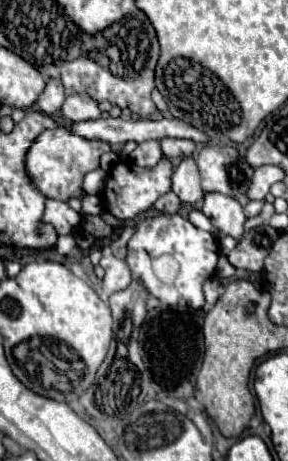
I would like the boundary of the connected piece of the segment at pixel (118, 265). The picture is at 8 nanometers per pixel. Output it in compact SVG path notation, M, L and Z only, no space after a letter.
M111 251L103 253L101 267L105 269L103 287L101 287L101 299L109 299L111 293L117 293L117 291L123 291L123 289L129 287L131 269L129 269L129 265L125 261L117 259Z

